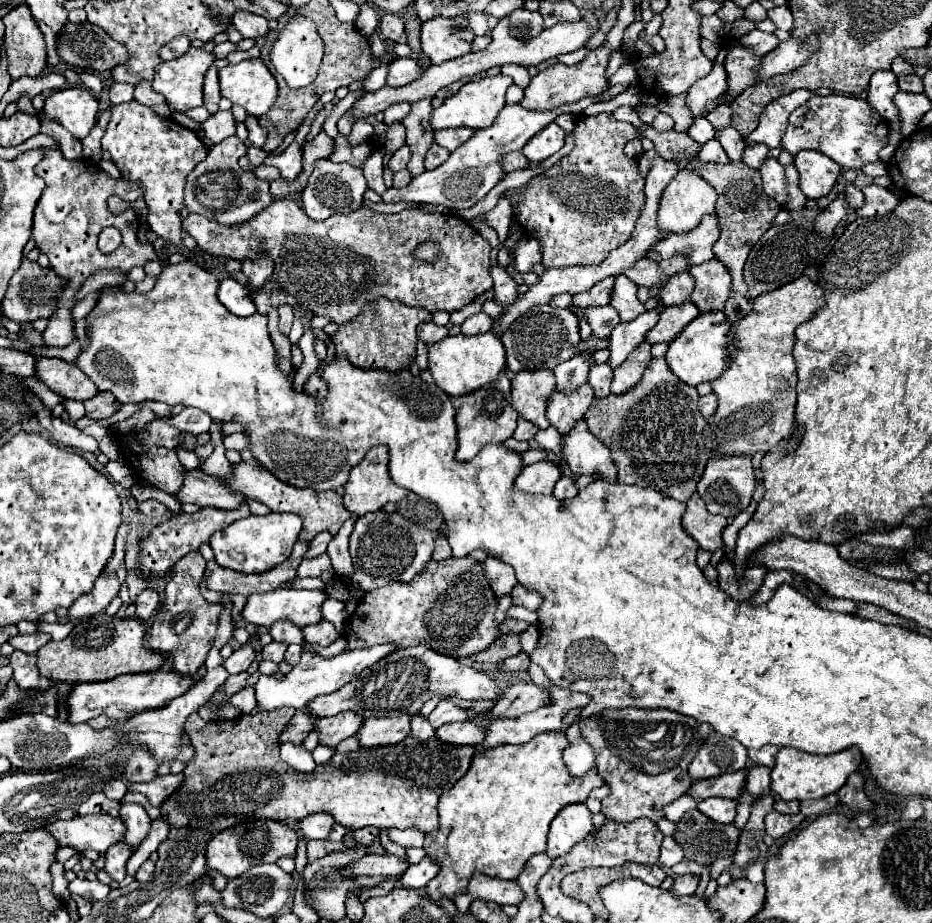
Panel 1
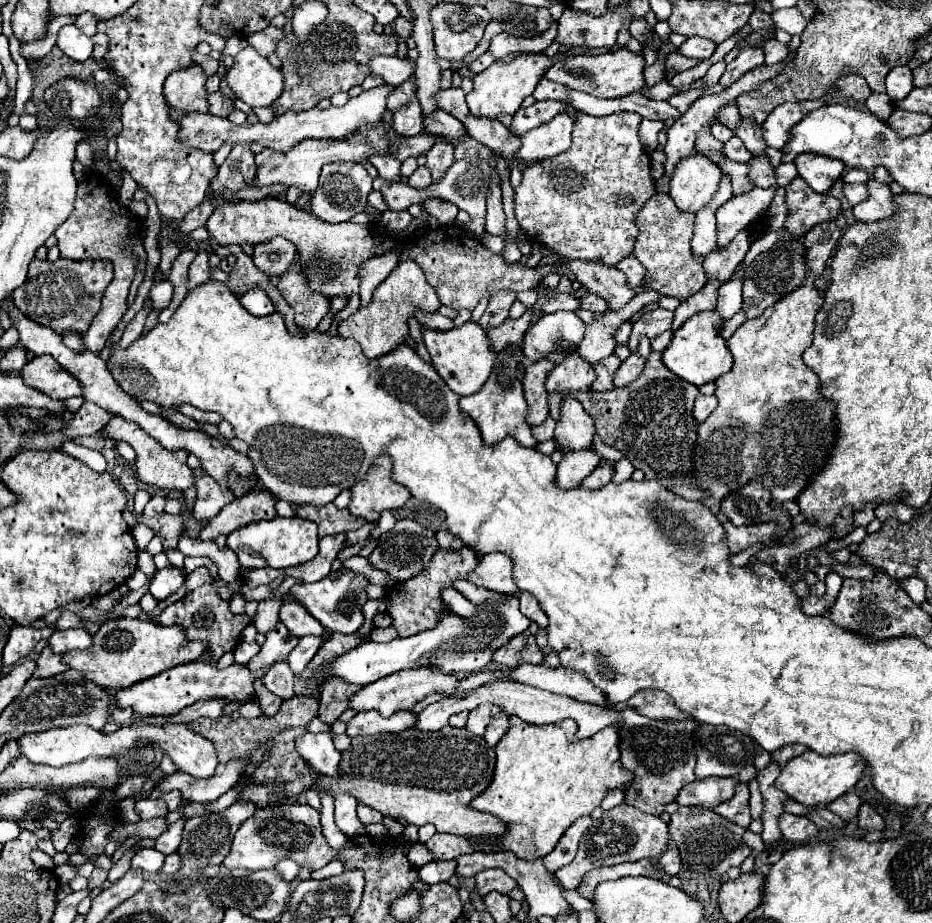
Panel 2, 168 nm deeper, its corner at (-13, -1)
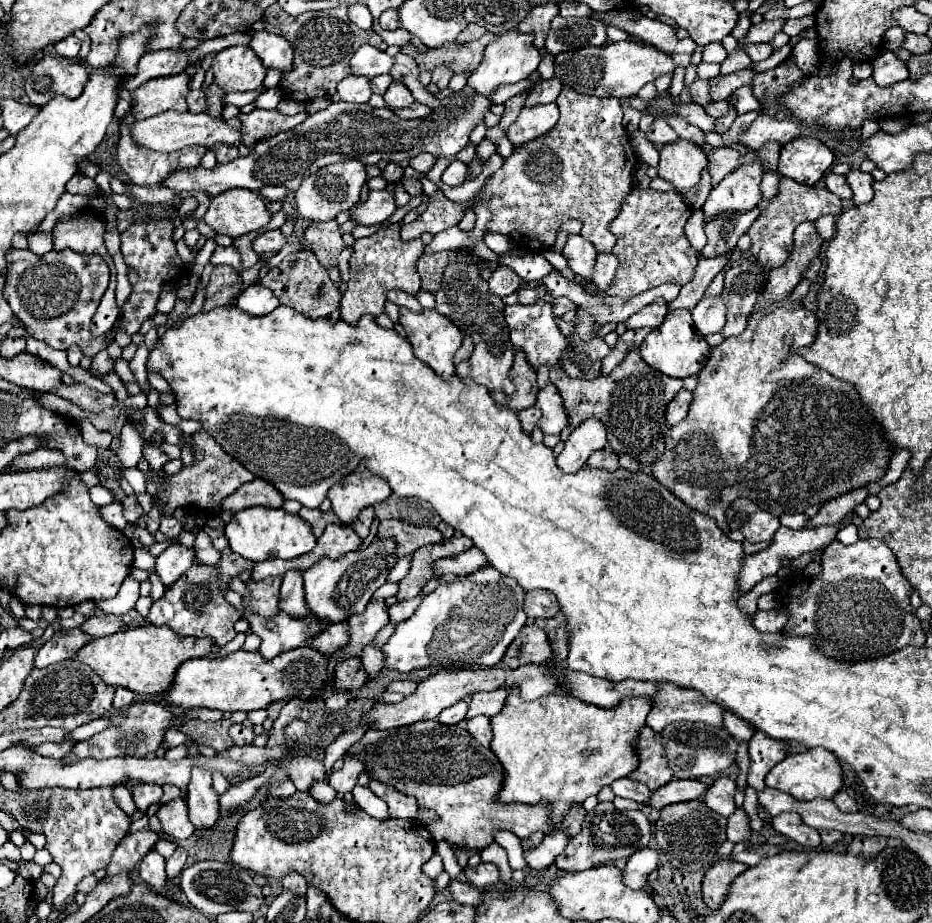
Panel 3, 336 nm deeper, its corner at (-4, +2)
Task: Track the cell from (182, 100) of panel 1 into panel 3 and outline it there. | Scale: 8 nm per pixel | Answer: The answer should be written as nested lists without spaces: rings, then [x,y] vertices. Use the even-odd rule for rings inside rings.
[[[187,72],[161,76],[157,80],[149,80],[145,86],[131,92],[133,112],[139,120],[157,116],[165,110],[187,112],[187,94],[189,94]]]

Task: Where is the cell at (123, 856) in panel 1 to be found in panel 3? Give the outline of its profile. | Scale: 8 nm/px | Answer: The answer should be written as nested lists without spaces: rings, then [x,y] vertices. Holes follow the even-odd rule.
[[[149,850],[147,856],[139,862],[139,876],[151,884],[157,892],[169,894],[167,876],[165,876],[165,860],[157,850]]]

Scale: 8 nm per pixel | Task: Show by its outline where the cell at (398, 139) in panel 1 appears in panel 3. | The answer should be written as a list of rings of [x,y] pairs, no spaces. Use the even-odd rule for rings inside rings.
[[[393,82],[389,86],[389,92],[385,92],[383,98],[385,98],[385,104],[391,110],[401,110],[401,108],[407,108],[407,106],[411,106],[415,102],[413,96],[411,96],[411,92],[401,82]]]

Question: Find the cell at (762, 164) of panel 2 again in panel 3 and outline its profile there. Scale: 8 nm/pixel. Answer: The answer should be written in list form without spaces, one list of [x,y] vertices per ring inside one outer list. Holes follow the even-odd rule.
[[[715,148],[713,150],[713,168],[707,166],[711,180],[723,180],[741,166],[741,154],[733,148]]]

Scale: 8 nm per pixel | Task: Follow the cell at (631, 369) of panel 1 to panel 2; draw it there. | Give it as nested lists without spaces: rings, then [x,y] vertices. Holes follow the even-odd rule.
[[[648,337],[640,339],[638,351],[630,353],[630,357],[628,357],[626,361],[622,361],[622,365],[618,367],[618,371],[616,371],[616,375],[614,375],[614,385],[616,385],[616,387],[624,387],[624,385],[628,385],[630,381],[634,381],[634,379],[642,373],[644,363],[646,363],[646,357],[650,355],[650,351],[652,351],[652,349],[650,349],[650,339],[648,339]]]

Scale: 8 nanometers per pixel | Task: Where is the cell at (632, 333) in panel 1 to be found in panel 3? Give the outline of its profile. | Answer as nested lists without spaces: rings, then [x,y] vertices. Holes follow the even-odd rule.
[[[655,300],[653,304],[645,306],[645,308],[639,310],[637,314],[633,314],[633,316],[625,322],[625,326],[631,328],[631,330],[639,330],[639,328],[645,328],[645,326],[657,328],[657,326],[665,320],[667,312],[669,312],[669,310],[667,310],[667,302],[665,302],[665,300]]]

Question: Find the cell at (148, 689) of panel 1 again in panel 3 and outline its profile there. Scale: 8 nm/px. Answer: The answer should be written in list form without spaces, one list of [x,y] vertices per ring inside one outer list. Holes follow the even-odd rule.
[[[293,648],[265,660],[257,652],[233,652],[227,658],[191,658],[177,668],[175,680],[165,690],[163,704],[169,708],[215,708],[223,712],[251,712],[267,708],[275,700],[293,696],[311,698],[325,684],[325,656],[311,648]]]

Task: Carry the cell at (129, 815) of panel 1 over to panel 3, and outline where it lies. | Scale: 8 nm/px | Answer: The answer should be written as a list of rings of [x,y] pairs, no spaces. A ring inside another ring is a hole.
[[[135,784],[135,788],[131,790],[135,806],[139,812],[145,812],[151,804],[157,804],[161,800],[161,786],[157,784]]]

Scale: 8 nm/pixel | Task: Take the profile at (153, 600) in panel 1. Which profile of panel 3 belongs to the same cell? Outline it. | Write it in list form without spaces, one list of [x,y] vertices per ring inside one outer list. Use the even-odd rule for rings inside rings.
[[[173,544],[157,556],[155,572],[157,572],[159,580],[163,582],[163,586],[169,588],[185,574],[185,570],[189,570],[193,566],[193,560],[195,560],[193,550],[187,550],[185,546],[179,546],[179,544]]]

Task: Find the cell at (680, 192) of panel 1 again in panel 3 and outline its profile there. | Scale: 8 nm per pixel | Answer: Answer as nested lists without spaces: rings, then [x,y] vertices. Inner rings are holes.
[[[679,140],[679,144],[667,144],[659,152],[659,176],[675,186],[679,194],[687,192],[701,180],[701,172],[707,168],[707,156],[693,148],[693,142]]]

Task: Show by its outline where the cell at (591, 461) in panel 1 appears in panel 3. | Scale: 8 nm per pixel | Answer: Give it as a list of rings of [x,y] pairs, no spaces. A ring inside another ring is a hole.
[[[547,384],[547,388],[539,390],[535,406],[543,412],[539,420],[539,428],[543,430],[543,434],[561,434],[561,430],[567,428],[569,414],[563,406],[563,400],[557,388],[553,388],[553,384]]]

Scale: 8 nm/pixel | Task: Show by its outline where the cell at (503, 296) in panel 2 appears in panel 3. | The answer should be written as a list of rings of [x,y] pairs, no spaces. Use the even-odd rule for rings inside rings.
[[[499,266],[497,272],[491,274],[491,278],[489,278],[489,292],[493,296],[505,298],[505,296],[509,296],[509,294],[513,294],[517,290],[519,290],[519,276],[511,268]]]

